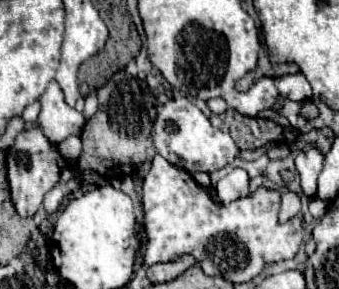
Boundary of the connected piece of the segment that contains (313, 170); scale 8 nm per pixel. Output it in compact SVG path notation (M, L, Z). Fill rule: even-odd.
M309 148L307 152L299 152L295 158L295 166L301 178L303 194L313 198L317 192L317 176L323 168L323 154L317 148Z

